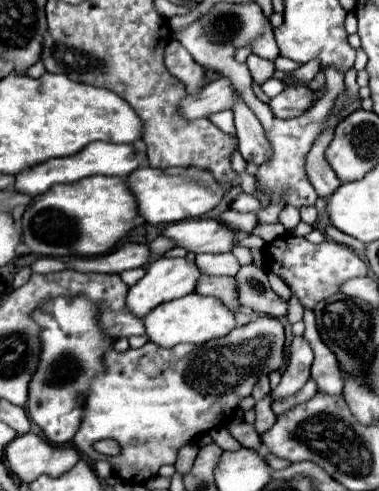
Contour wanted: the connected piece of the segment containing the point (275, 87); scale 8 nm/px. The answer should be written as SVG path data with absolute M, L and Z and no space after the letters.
M269 78L261 88L263 88L263 92L265 92L269 98L273 98L273 96L277 96L279 92L283 92L283 88L285 88L285 86L283 86L283 82L281 82L281 80Z

